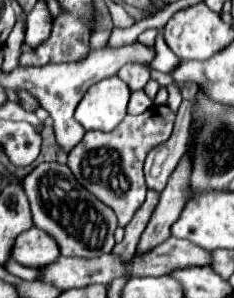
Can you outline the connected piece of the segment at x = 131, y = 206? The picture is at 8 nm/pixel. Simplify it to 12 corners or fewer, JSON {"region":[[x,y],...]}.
{"region":[[168,105],[88,131],[68,167],[116,213],[144,203],[150,149],[170,139]]}

